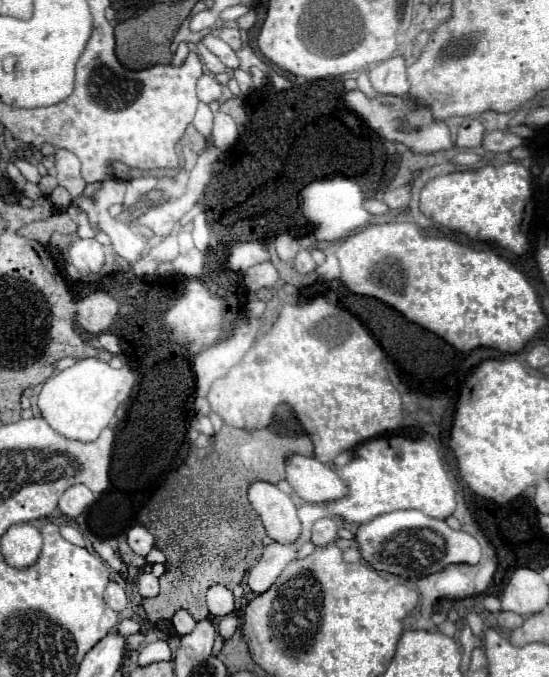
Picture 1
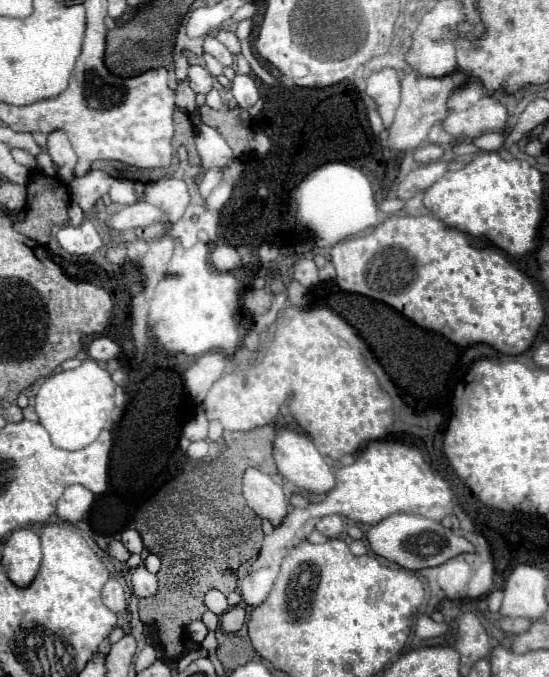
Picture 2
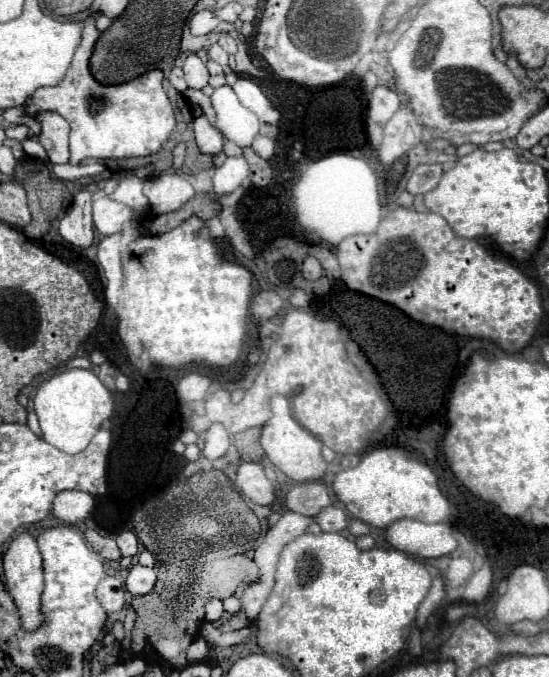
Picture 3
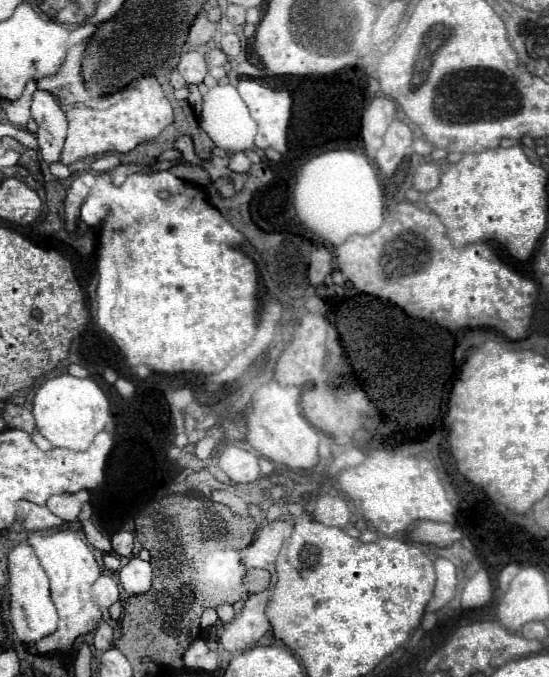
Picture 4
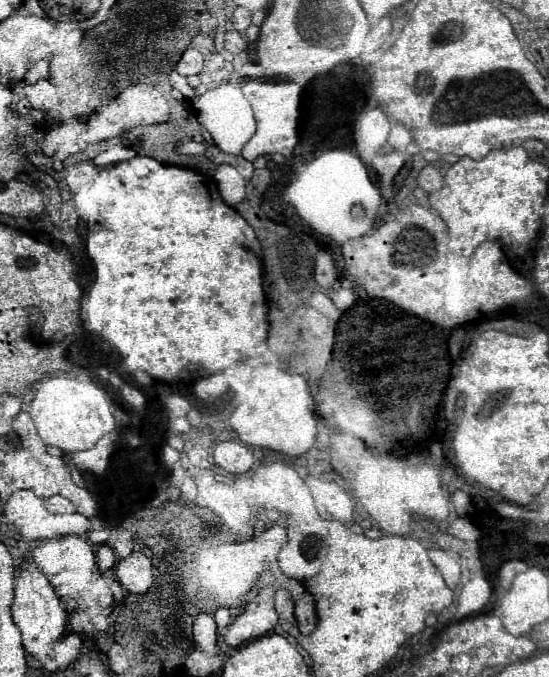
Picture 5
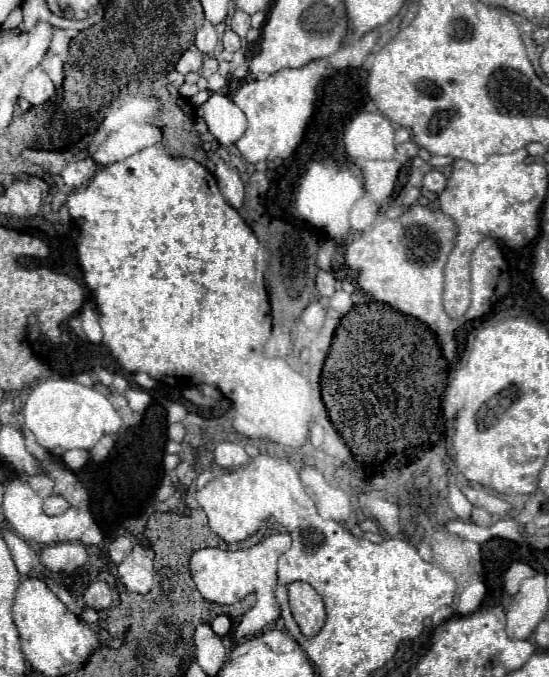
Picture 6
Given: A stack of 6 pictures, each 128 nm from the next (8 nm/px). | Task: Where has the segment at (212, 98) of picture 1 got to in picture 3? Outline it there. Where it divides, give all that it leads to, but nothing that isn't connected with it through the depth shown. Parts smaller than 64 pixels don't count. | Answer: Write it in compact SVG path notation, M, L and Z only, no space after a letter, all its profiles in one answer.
M190 54L190 56L184 60L182 70L184 70L184 78L186 78L186 82L188 82L190 88L202 90L202 88L208 84L208 78L210 78L208 68L206 68L206 64L204 64L196 54Z

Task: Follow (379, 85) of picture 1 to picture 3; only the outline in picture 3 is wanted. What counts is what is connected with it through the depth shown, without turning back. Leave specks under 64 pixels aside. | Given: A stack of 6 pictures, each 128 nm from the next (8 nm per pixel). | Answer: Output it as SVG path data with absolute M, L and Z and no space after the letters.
M376 86L368 98L368 118L378 124L386 124L400 108L400 94L390 86Z

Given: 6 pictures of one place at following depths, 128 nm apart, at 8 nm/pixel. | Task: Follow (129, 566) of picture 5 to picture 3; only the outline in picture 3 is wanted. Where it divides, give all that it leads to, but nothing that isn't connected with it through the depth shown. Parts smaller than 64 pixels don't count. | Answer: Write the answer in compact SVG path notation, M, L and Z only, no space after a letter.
M134 564L130 568L130 572L128 572L126 588L128 588L128 592L132 596L142 596L142 594L150 594L152 592L154 582L156 582L156 572L152 568Z

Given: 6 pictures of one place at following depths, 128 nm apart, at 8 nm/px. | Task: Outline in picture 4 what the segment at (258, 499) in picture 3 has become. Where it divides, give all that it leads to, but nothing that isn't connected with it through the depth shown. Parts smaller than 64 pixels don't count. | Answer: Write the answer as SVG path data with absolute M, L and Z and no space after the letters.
M226 444L218 454L218 466L228 474L232 482L254 482L260 478L258 456L242 446Z

